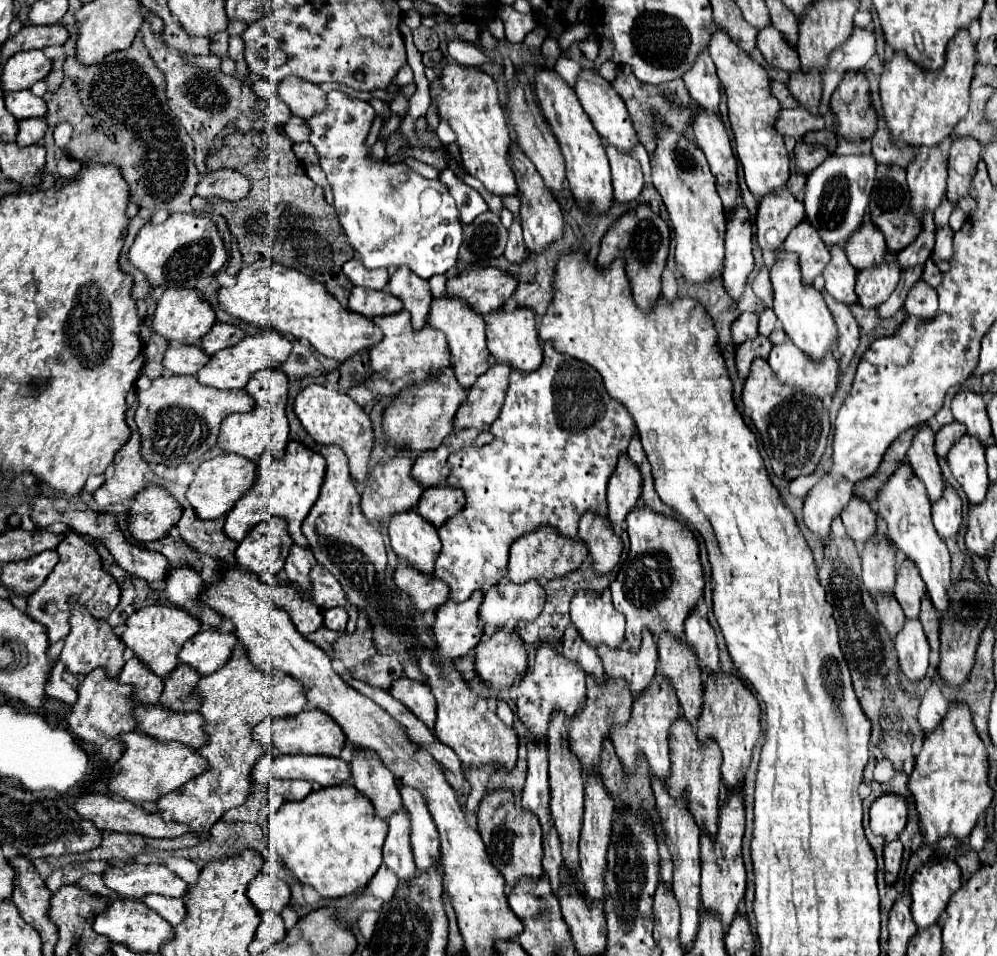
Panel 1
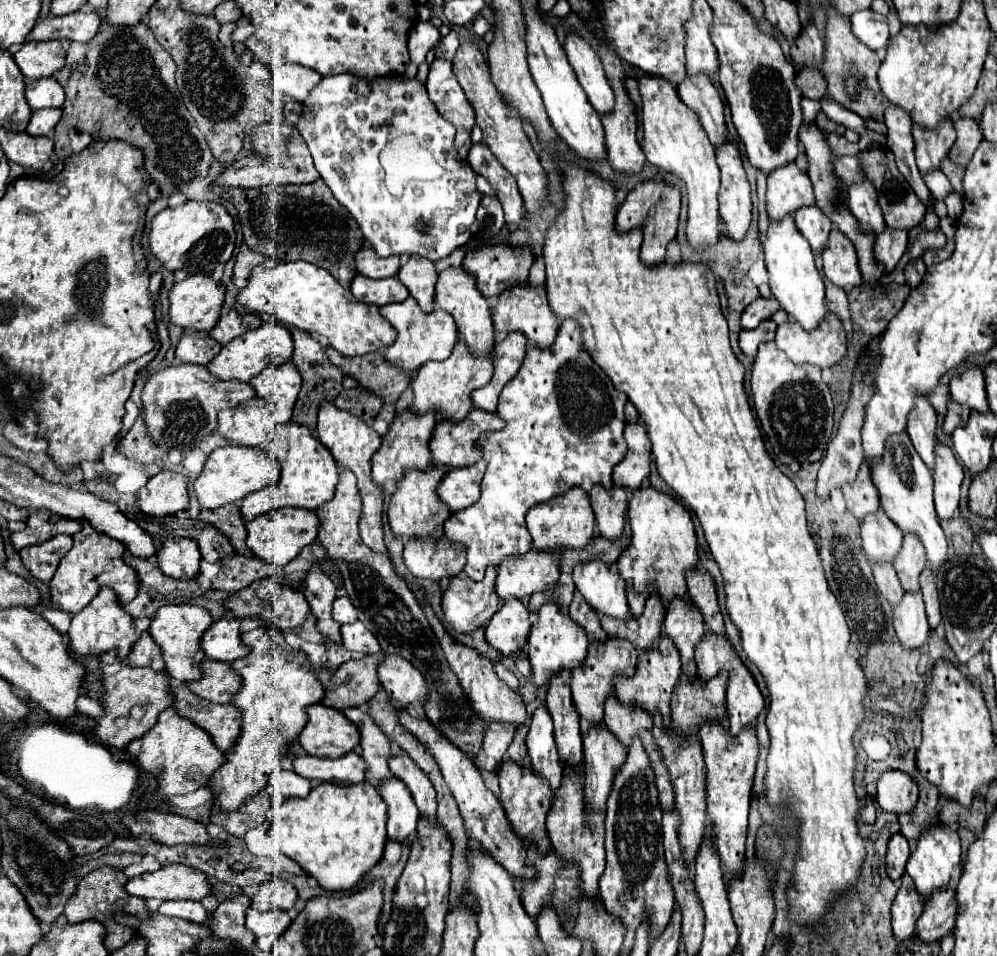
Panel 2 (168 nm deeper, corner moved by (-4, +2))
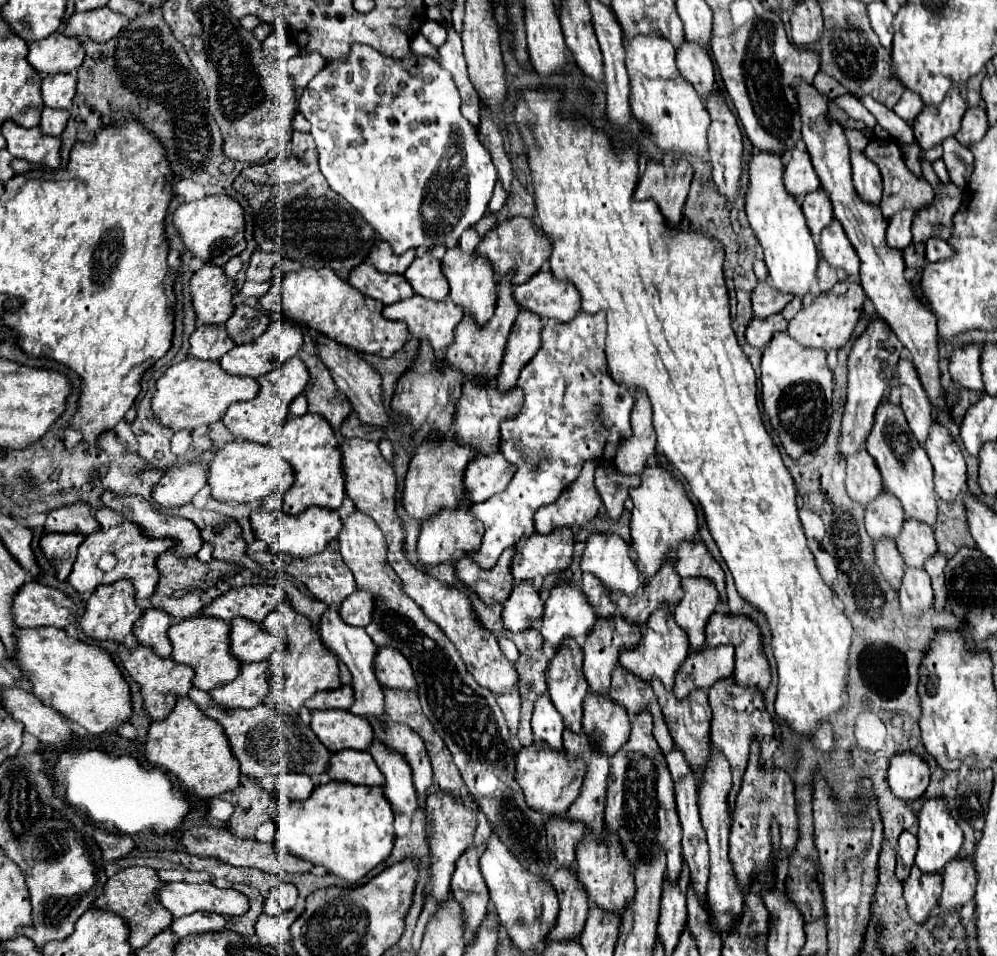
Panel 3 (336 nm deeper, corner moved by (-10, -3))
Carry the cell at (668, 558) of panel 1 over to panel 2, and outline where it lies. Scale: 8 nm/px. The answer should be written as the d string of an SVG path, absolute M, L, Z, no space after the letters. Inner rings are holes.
M650 485L632 493L628 503L628 521L632 527L632 541L618 559L618 571L626 581L630 611L638 617L644 611L644 603L650 593L658 593L666 603L672 597L686 595L686 571L694 569L698 563L696 533L686 507Z

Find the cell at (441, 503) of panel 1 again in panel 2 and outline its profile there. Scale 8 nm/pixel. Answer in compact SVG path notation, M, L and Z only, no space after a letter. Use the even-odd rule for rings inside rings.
M474 463L472 467L460 467L460 471L448 471L438 485L440 499L450 507L450 511L460 511L470 507L480 497L480 479L484 477L486 463Z

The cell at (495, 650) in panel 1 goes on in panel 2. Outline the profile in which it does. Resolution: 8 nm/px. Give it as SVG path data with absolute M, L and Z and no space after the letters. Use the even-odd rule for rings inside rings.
M508 599L486 627L486 639L502 655L516 657L530 633L530 611L524 601Z

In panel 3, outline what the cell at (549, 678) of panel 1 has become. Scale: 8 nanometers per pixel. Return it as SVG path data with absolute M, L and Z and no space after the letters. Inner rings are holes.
M560 582L552 588L540 622L544 642L554 650L558 650L566 638L582 644L594 624L596 616L590 612L590 604L586 604L586 596L582 596L580 588L570 586L568 582Z

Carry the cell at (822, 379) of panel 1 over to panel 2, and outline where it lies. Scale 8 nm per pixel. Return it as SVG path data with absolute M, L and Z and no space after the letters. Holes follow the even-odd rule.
M828 311L816 331L804 331L798 323L784 323L776 331L776 345L796 363L812 363L820 369L836 365L846 355L846 333L842 329L842 321L836 313Z

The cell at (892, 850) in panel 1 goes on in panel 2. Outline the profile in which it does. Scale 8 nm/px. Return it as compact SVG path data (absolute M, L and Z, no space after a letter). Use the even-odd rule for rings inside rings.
M902 833L892 835L890 845L888 845L888 853L886 853L886 871L892 881L898 881L902 877L908 857L910 857L910 849L908 849L906 837Z

